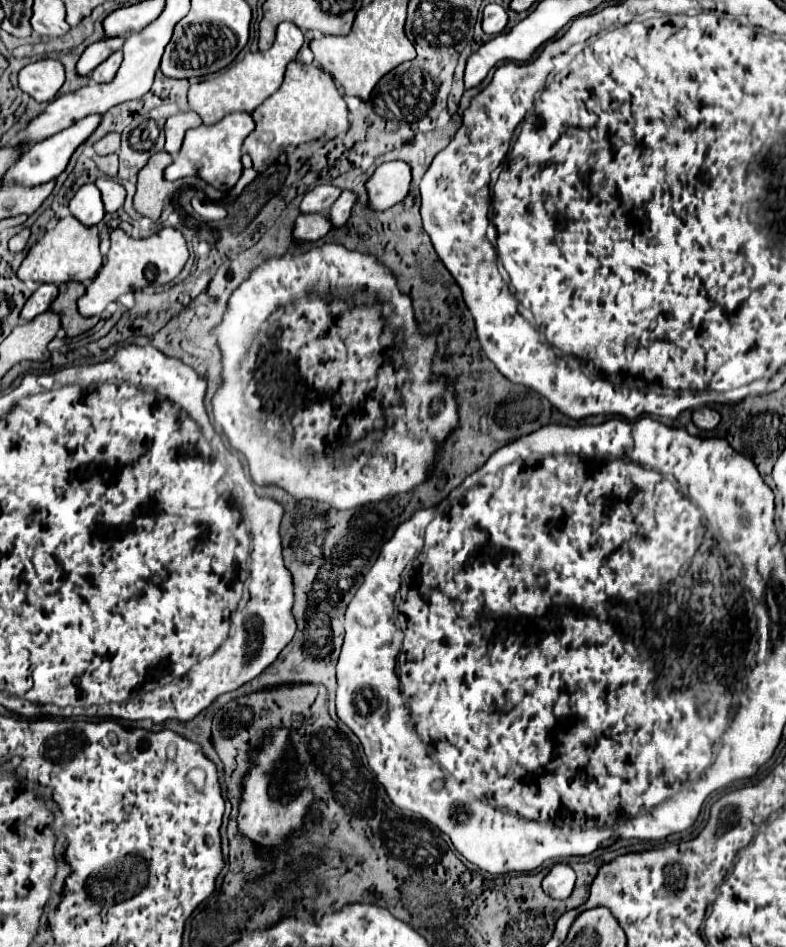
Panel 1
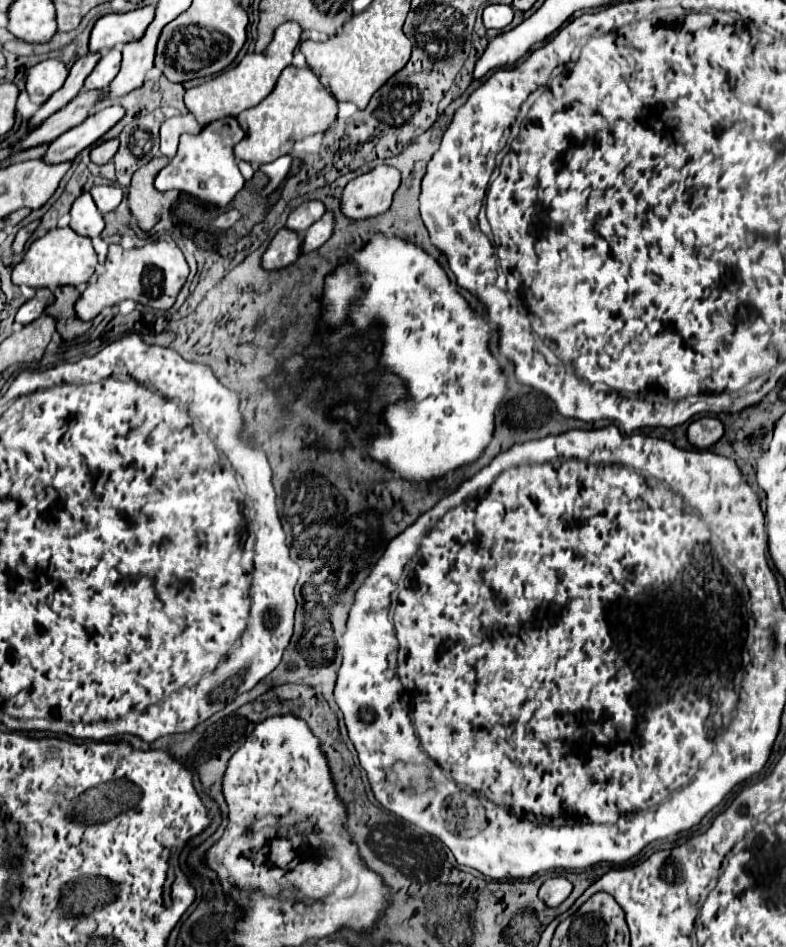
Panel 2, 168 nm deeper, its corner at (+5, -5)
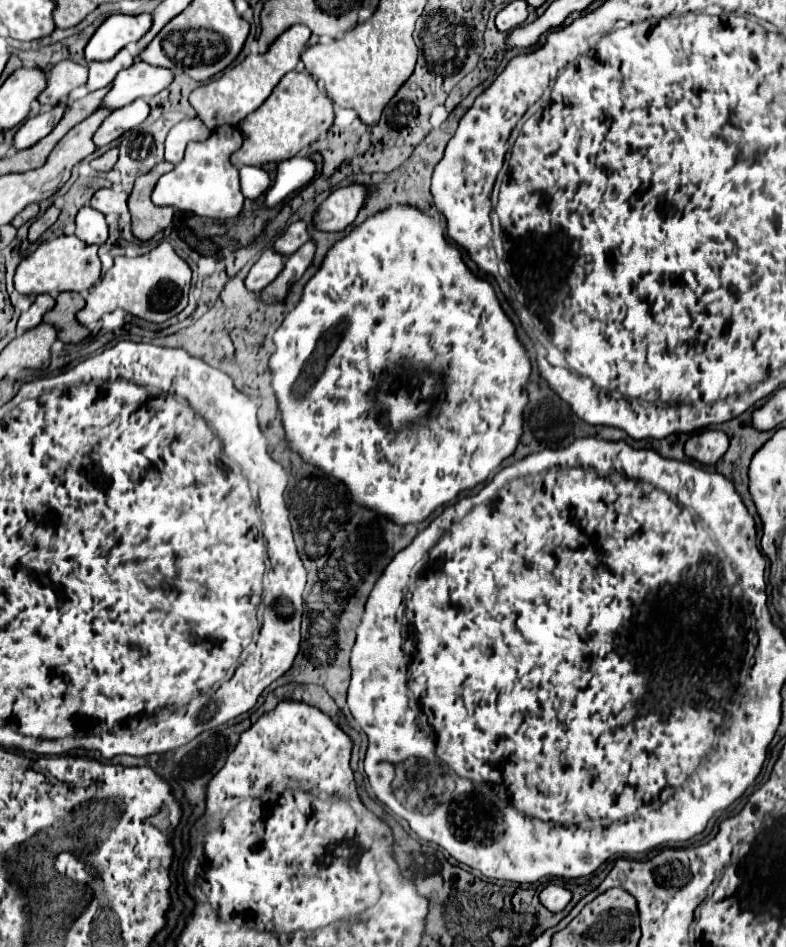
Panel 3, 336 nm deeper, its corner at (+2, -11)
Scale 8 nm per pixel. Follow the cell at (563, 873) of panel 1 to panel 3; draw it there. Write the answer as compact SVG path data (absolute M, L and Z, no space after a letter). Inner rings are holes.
M549 884L541 894L539 894L539 900L541 904L551 910L551 912L561 912L569 900L571 900L571 892L563 886L555 886L555 884Z

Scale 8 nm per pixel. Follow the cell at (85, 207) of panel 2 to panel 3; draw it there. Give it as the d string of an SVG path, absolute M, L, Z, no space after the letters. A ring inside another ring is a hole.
M83 206L79 210L79 214L77 214L77 230L75 230L75 234L85 244L101 246L109 236L105 216L101 212L97 212L95 208L91 208L91 206Z

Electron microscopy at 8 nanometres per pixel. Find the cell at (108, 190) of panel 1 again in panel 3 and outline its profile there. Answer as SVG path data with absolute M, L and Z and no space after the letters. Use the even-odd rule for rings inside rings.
M103 188L93 194L91 206L103 214L125 214L127 212L127 194L115 192L111 188Z

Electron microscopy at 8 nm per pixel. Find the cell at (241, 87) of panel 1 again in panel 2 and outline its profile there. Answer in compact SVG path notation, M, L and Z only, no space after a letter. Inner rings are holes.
M286 22L276 28L274 40L268 44L268 48L262 54L246 54L234 68L224 70L220 76L202 82L200 86L190 88L184 94L184 102L188 110L196 116L200 126L206 126L218 118L224 116L238 116L242 110L252 108L260 104L274 88L280 72L292 64L294 48L300 42L300 26L298 22Z

